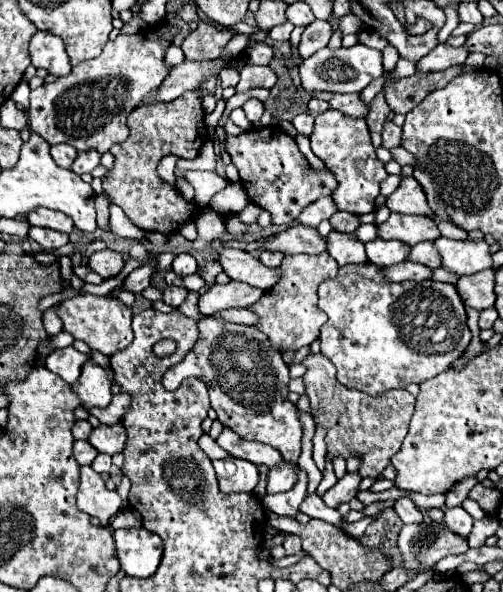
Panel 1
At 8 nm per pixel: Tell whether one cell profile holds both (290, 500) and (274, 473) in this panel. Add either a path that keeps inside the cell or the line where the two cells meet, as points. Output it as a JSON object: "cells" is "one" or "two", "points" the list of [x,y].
{"cells":"two","points":[[267,494],[284,493],[292,489],[297,482],[296,468],[298,466]]}

